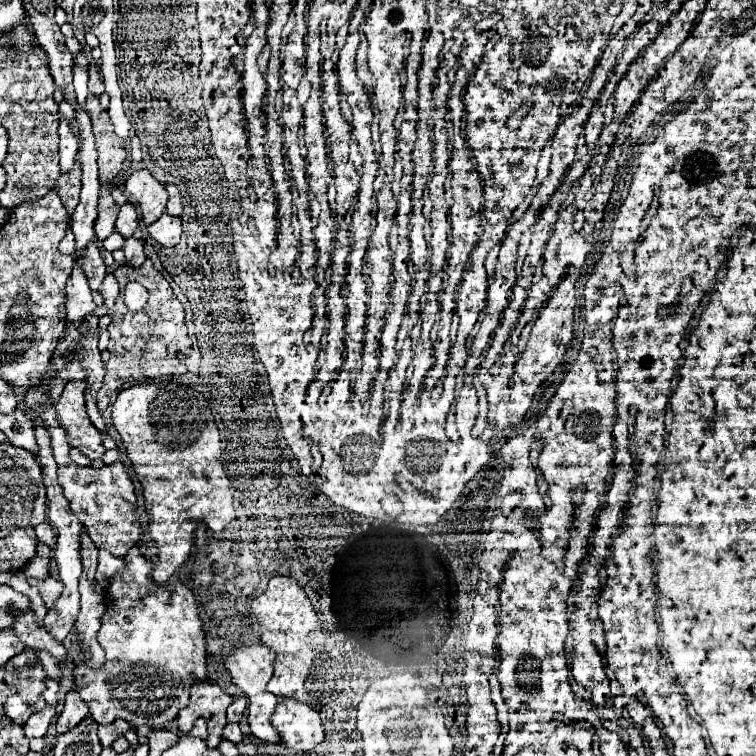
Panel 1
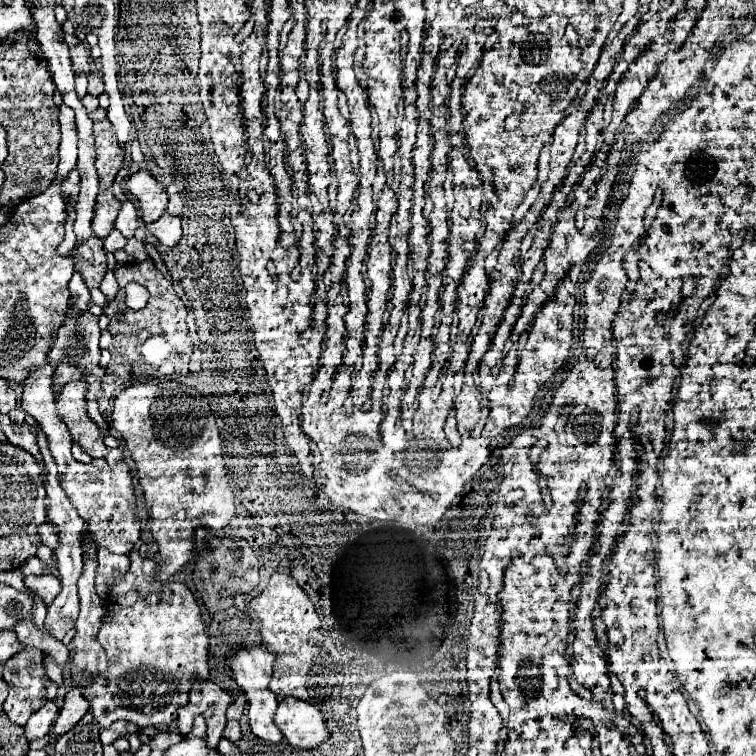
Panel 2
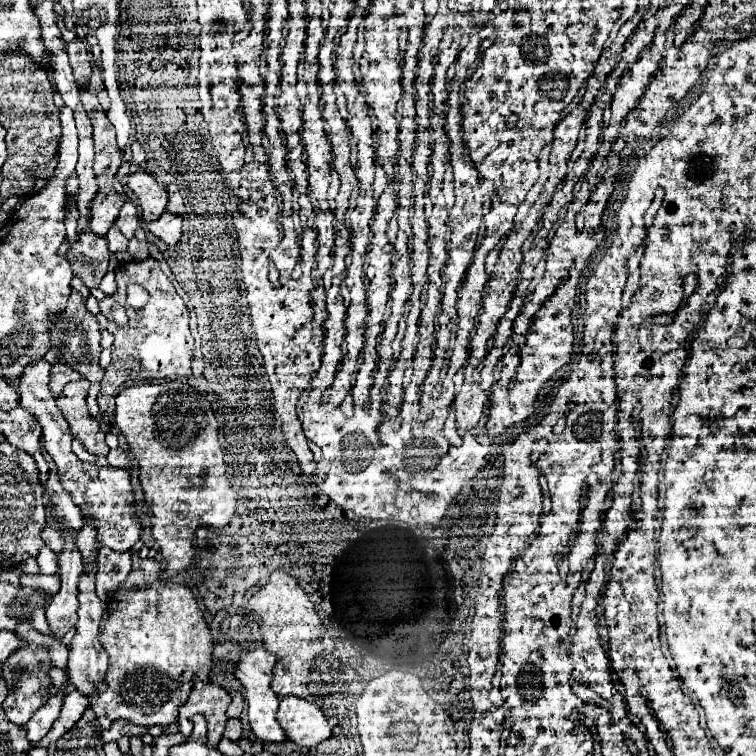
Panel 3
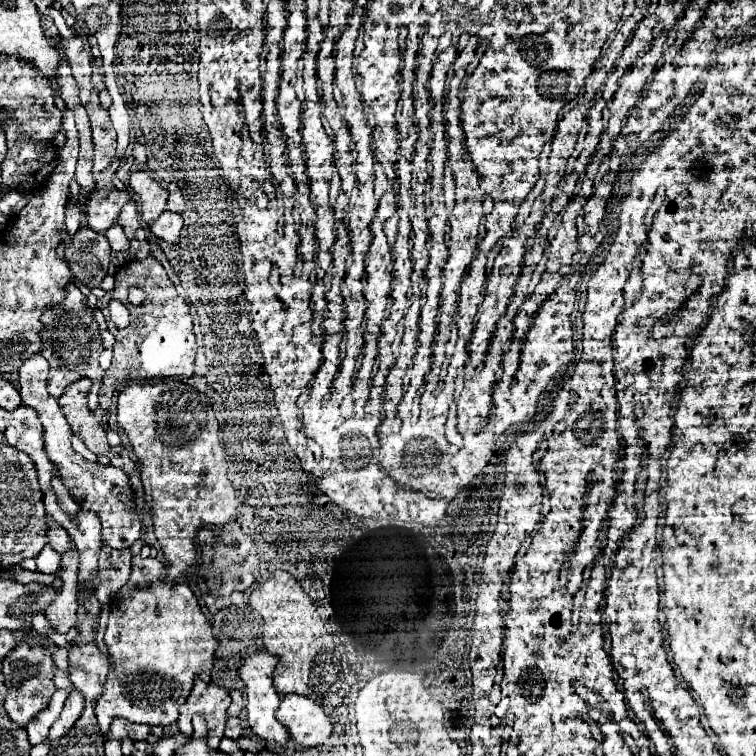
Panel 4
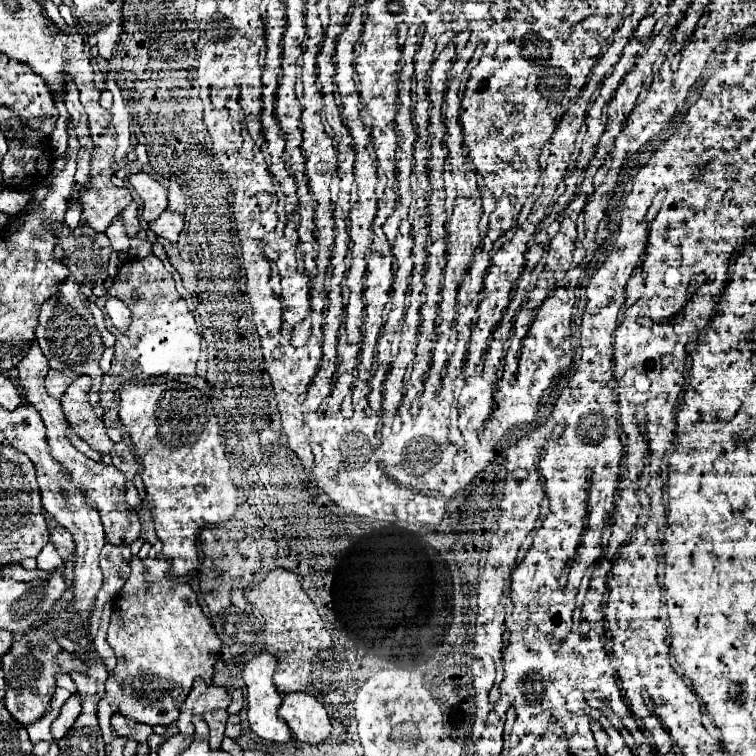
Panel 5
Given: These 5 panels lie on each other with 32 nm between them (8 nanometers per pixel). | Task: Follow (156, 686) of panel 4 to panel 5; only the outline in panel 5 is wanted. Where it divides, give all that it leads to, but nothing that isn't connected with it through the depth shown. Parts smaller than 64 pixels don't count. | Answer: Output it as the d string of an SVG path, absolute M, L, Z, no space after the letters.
M132 556L130 568L132 572L130 578L126 580L126 586L114 598L114 612L108 628L108 642L114 648L118 664L112 676L106 680L106 696L98 704L98 722L106 744L114 742L117 738L116 732L110 728L110 718L116 712L122 712L128 718L136 722L146 722L150 726L172 724L178 718L178 708L188 696L194 678L212 682L214 662L218 660L218 652L224 646L214 626L204 616L196 600L196 592L188 584L174 582L168 578L172 568L168 560L158 560L158 558L142 560L140 556Z

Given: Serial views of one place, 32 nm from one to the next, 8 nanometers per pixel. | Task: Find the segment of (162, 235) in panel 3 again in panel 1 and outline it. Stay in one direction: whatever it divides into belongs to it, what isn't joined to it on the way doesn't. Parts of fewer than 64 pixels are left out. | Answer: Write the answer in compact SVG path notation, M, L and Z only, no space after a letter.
M164 214L160 220L156 220L148 226L148 234L162 246L176 246L182 236L180 218Z

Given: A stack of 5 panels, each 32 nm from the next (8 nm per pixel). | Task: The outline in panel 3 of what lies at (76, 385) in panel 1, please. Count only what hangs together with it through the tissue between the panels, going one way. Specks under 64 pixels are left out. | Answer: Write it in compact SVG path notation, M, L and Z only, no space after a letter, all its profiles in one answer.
M88 380L70 382L64 386L64 392L58 396L56 402L60 412L68 420L74 438L78 438L88 452L96 456L106 456L110 448L104 442L104 432L100 430L100 422L88 412L86 406L88 388L90 388Z

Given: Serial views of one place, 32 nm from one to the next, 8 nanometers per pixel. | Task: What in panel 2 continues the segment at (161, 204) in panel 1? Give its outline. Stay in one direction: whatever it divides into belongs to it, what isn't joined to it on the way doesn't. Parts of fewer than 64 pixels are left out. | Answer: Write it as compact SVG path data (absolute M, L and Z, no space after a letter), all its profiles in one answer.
M142 170L132 174L126 182L126 188L138 200L138 208L144 222L154 222L166 212L168 194L162 186L158 186L150 172Z

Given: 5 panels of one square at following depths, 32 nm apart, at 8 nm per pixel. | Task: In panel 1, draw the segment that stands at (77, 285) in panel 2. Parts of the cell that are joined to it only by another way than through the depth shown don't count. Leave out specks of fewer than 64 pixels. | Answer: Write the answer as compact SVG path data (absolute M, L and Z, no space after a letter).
M74 264L72 276L66 284L68 290L68 300L66 300L66 320L74 322L80 326L82 318L94 310L94 300L92 300L92 290L88 288L86 276L78 264Z

